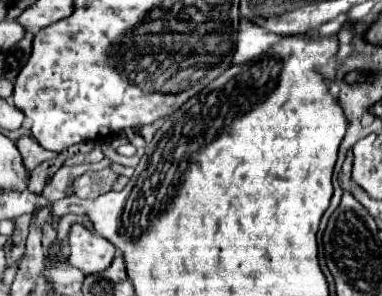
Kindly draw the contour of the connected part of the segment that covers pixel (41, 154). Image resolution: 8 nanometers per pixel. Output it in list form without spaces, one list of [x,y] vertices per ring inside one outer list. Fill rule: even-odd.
[[[27,135],[17,141],[17,149],[19,149],[19,153],[23,155],[23,163],[25,163],[27,169],[35,169],[35,167],[41,165],[43,161],[57,157],[57,153],[43,149],[33,137],[27,137]]]

